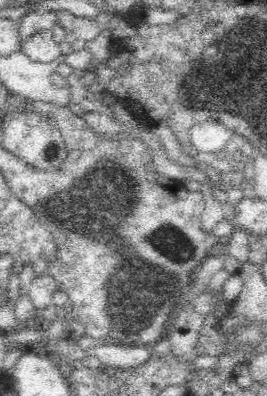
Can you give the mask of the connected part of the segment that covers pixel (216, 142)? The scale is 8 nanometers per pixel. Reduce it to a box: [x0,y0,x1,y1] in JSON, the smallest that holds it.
[189,120,231,155]

